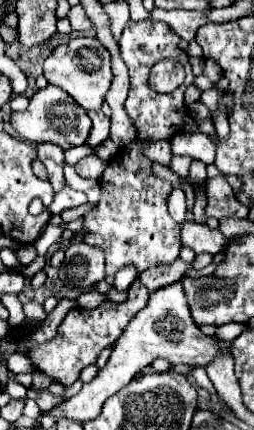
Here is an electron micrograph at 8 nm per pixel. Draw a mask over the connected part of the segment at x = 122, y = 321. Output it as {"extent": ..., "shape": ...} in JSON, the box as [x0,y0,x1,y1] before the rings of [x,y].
{"extent":[29,279,149,385],"shape":[[[137,279],[137,285],[135,289],[129,289],[127,293],[127,301],[123,303],[113,303],[113,301],[103,301],[101,307],[97,309],[81,309],[81,307],[73,307],[63,323],[59,325],[57,329],[57,337],[45,345],[37,345],[37,347],[31,347],[29,351],[29,357],[33,361],[33,365],[43,371],[45,375],[49,375],[51,379],[55,379],[57,383],[61,385],[71,385],[79,379],[81,375],[81,369],[87,367],[87,365],[95,365],[99,353],[115,343],[119,339],[119,335],[125,331],[127,323],[147,305],[147,299],[149,299],[149,289]]]}

